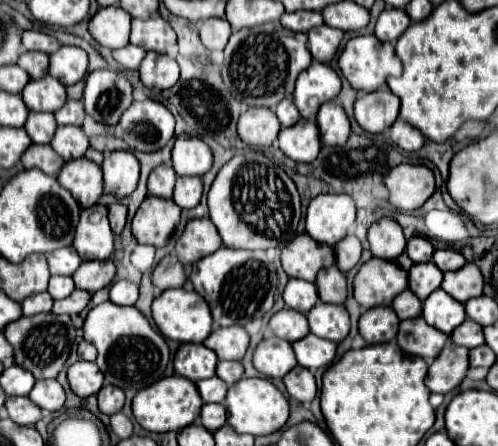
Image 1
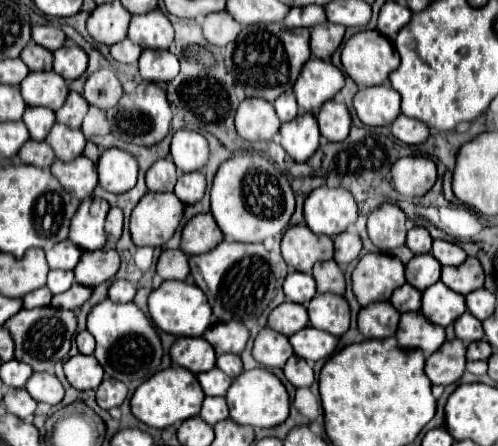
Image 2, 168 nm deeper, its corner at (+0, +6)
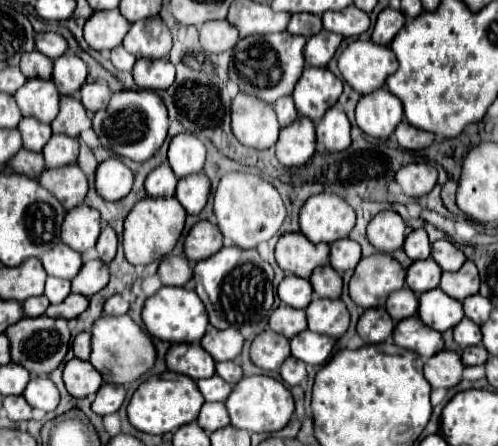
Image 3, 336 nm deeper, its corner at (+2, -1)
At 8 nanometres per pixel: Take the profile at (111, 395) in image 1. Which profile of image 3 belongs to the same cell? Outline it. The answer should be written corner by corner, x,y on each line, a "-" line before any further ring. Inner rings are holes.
104,383
96,393
96,399
92,403
92,411
102,417
108,413
116,413
120,409
120,405
124,403
124,397
126,397
126,389
122,385

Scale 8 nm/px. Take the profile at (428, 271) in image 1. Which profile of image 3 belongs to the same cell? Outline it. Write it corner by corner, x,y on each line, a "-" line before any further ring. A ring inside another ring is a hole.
426,259
426,261
414,261
408,269
406,275
406,285
416,293
424,293
430,289
436,289
440,283
440,273
442,269
438,267
438,263
434,263
434,259

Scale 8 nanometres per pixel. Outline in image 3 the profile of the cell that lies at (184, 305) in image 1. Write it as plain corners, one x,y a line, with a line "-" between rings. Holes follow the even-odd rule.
162,287
158,293
148,297
142,309
142,321
152,337
170,343
198,343
208,327
204,303
196,295
196,291
188,291
184,287

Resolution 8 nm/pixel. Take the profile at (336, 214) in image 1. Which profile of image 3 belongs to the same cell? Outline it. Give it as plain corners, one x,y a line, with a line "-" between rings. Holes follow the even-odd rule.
334,193
310,197
300,211
300,231
312,243
334,243
348,237
354,223
354,209

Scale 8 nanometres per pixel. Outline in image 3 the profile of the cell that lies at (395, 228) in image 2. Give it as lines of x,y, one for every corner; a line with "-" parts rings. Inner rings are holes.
392,209
380,211
368,223
368,239
382,253
392,253
400,249
404,245
404,237
406,237
406,223

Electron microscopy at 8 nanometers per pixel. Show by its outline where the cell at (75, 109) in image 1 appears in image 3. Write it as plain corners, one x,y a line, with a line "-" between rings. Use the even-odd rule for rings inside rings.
62,97
60,99
60,113
52,121
52,133
64,133
68,137
78,137
82,129
88,129
90,117
82,103
76,97

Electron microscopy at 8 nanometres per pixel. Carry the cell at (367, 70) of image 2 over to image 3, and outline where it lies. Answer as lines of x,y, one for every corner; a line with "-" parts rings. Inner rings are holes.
354,41
338,57
338,69
344,81
360,95
380,89
398,69
396,55
372,41

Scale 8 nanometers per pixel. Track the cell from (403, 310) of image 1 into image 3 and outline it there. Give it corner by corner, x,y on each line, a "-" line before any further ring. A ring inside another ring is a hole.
408,287
394,291
386,301
386,311
390,313
390,317
396,323
406,317
412,317
418,311
418,295
414,291
410,291

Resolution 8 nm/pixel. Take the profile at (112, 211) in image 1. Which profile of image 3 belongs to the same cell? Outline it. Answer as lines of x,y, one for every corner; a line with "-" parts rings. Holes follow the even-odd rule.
110,225
104,227
102,233
100,233
100,237
98,237
98,241
96,241
98,259
108,265
114,259
114,255
116,255
116,245
118,245
118,239
116,239
114,229

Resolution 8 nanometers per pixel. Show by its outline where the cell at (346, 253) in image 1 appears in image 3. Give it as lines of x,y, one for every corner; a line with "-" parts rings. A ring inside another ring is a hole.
338,239
330,245
330,265
338,271
344,273
348,269
354,269
360,261
360,245
352,239

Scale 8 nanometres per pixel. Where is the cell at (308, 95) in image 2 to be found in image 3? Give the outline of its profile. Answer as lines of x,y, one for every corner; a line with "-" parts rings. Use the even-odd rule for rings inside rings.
306,67
292,93
298,113
316,121
338,101
342,95
342,81
328,69

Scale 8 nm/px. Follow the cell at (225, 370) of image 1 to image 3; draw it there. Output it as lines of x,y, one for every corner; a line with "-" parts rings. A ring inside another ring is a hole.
236,361
216,363
216,373
230,385
236,385
242,379
242,367

